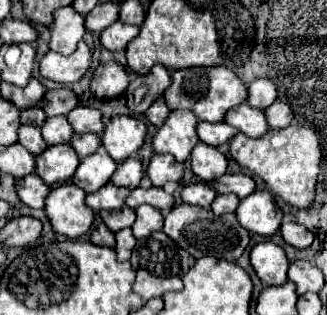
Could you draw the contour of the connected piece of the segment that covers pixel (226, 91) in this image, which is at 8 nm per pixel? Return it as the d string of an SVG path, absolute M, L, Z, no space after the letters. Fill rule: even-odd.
M212 66L212 68L184 68L170 74L172 84L164 92L166 106L170 110L186 108L196 114L198 120L206 122L220 122L224 114L246 100L246 84L226 66Z

